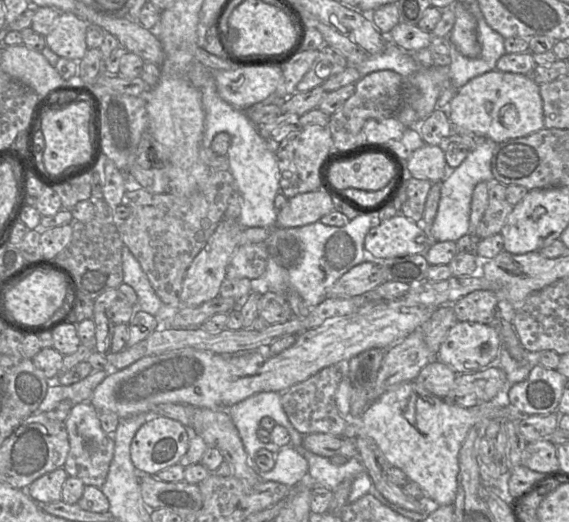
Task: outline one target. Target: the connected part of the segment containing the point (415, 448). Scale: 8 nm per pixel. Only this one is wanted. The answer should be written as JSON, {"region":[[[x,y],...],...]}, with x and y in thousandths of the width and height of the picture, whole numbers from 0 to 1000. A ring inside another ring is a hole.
{"region":[[[882,663],[873,693],[891,722],[891,734],[879,755],[859,770],[808,780],[786,772],[749,747],[733,730],[703,734],[685,741],[661,768],[652,772],[634,799],[612,801],[601,837],[652,837],[684,889],[705,898],[721,921],[731,923],[772,969],[796,966],[803,944],[807,906],[807,864],[833,816],[849,816],[863,805],[917,805],[930,797],[902,778],[891,757],[900,738],[921,730],[931,711],[946,699],[947,674],[924,670],[924,690],[909,692]]]}

